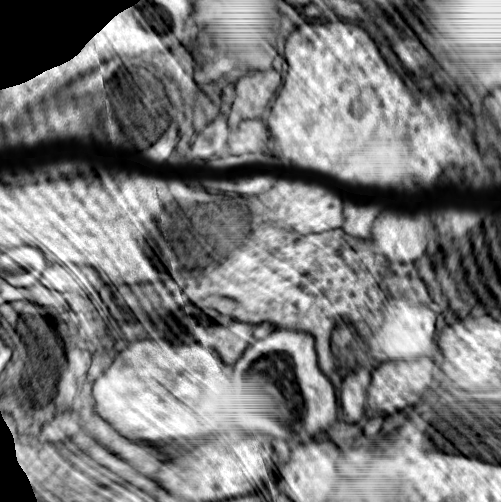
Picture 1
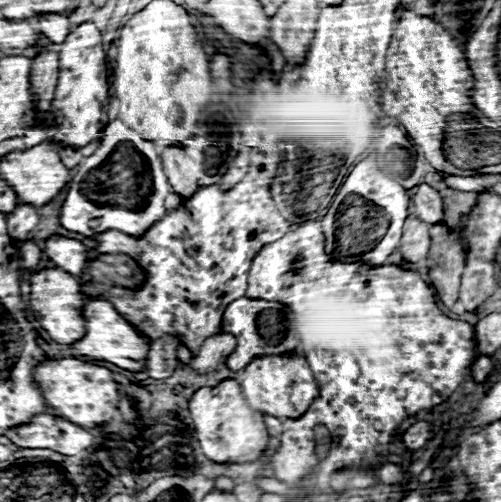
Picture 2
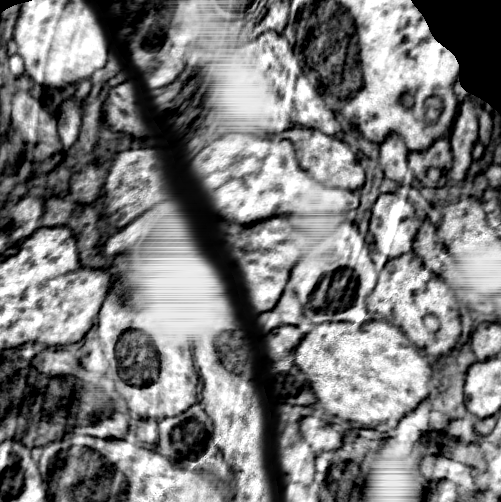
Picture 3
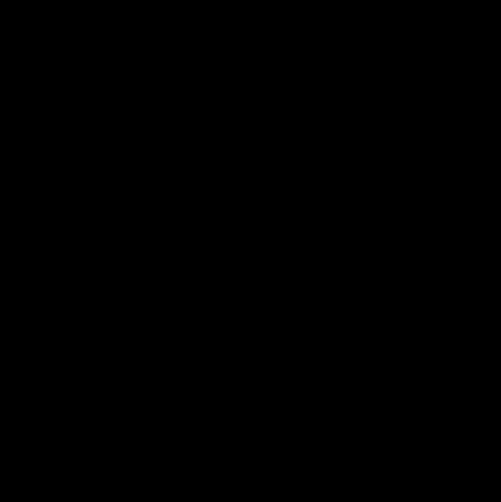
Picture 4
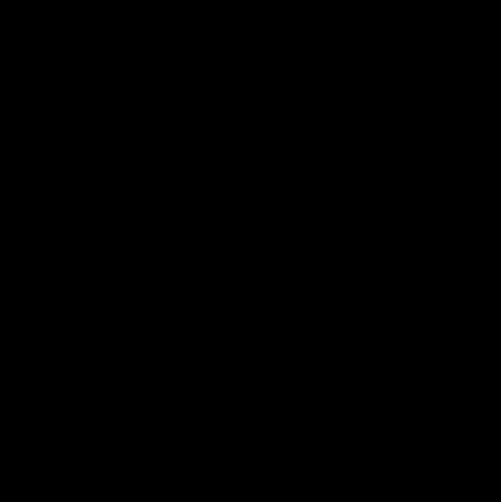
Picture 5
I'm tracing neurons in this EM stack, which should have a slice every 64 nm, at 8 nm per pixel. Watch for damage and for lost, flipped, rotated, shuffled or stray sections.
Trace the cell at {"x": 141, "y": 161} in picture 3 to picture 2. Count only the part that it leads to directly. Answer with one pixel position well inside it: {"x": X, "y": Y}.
{"x": 283, "y": 387}

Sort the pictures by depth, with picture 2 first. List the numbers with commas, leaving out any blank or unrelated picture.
2, 1, 3

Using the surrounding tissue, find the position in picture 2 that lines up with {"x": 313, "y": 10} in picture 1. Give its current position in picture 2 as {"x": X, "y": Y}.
{"x": 483, "y": 361}

